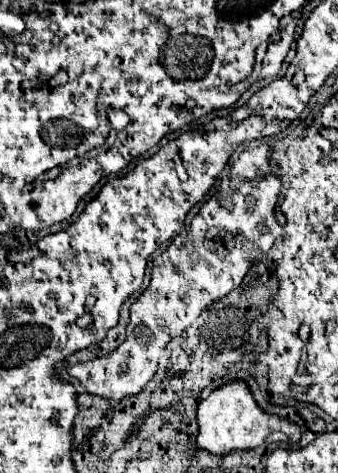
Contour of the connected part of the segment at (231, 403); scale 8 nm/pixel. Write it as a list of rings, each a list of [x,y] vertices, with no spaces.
[[[241,379],[213,389],[211,395],[199,403],[197,423],[199,423],[197,445],[215,455],[229,453],[231,449],[253,449],[277,441],[297,443],[301,437],[301,429],[297,423],[281,419],[279,415],[265,413],[253,399],[249,385]]]

